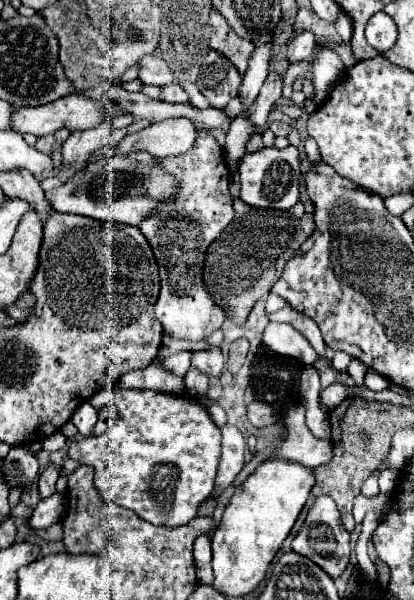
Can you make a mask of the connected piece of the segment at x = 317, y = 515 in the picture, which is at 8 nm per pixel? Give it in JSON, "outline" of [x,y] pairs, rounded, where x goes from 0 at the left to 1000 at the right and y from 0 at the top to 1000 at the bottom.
{"outline":[[[768,827],[763,837],[754,840],[720,893],[705,900],[705,917],[749,930],[758,940],[768,940],[797,963],[826,960],[836,943],[845,940],[845,890],[826,877],[821,853],[807,840],[802,830],[792,827]]]}

